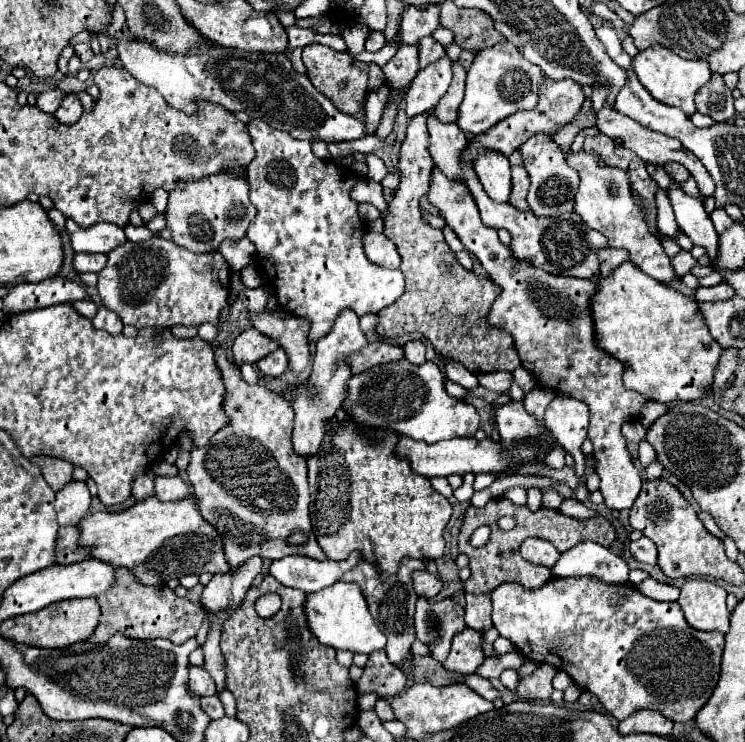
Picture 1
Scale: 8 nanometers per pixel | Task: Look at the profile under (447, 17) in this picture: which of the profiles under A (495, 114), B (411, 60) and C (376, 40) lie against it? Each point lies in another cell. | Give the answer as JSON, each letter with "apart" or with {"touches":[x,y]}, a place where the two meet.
{"A":{"touches":[490,46]},"B":"apart","C":"apart"}

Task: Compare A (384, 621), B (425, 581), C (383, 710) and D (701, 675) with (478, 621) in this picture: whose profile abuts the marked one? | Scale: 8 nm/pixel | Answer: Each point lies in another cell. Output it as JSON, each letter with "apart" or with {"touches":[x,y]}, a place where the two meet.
{"A":"apart","B":"apart","C":"apart","D":{"touches":[490,610]}}

